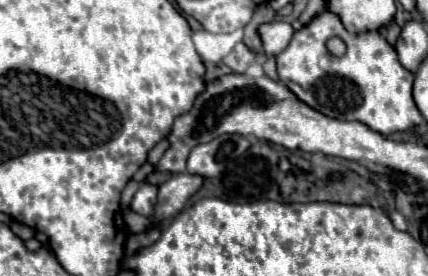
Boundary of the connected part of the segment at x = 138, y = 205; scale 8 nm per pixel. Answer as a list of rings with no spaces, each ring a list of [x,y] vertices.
[[[145,181],[145,183],[141,183],[139,191],[135,193],[135,197],[131,201],[131,209],[139,215],[153,215],[155,201],[157,201],[157,187]]]

